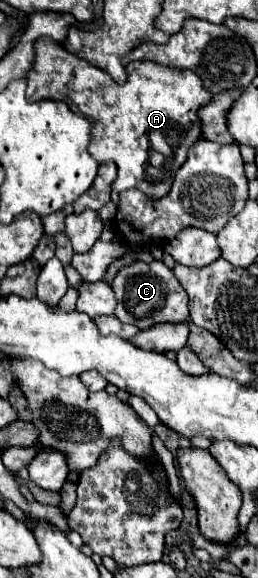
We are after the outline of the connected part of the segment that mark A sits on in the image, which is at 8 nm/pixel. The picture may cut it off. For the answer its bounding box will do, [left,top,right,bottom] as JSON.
[27,37,211,197]

